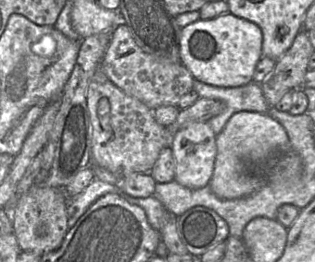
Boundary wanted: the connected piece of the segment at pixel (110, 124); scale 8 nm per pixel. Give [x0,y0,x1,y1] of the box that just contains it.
[86,67,170,175]

